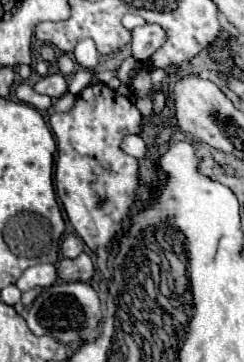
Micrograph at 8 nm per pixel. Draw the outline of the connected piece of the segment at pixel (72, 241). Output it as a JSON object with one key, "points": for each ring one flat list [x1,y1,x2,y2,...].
{"points":[[67,235,61,243,61,253,67,259,75,259,83,251,83,243,77,239,77,235]]}

